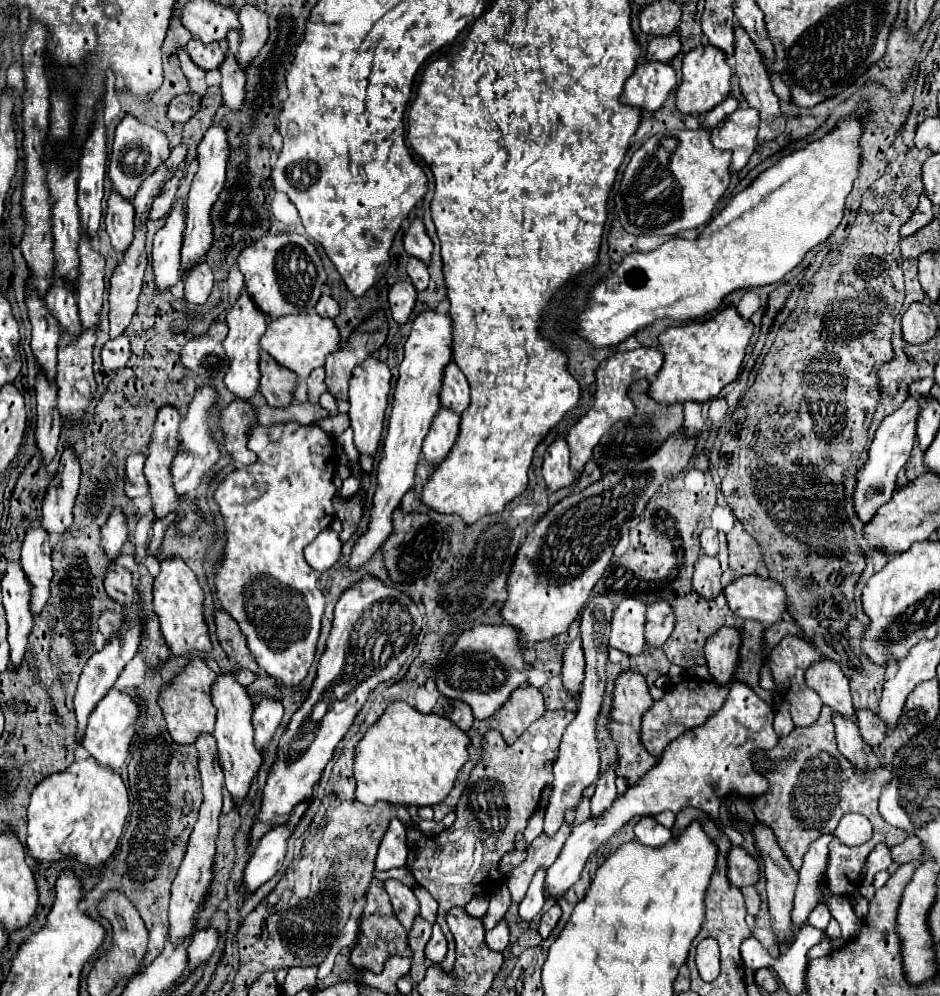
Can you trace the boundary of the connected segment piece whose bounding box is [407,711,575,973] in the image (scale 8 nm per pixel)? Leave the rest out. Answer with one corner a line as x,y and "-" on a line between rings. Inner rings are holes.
545,711
513,745
507,745
497,731
489,731
483,739
483,763
471,775
469,785
457,803
457,821
453,827
427,839
419,829
407,829
409,843
419,843
415,863
409,867
421,887
425,887
439,903
437,921
449,941
447,959
441,963
443,971
451,973
455,965
455,939
449,931
445,915
451,907
465,907
475,895
489,895
493,885
503,883
499,875
501,857
513,849
515,835
525,831
531,815
539,807
539,795
551,783
551,769
543,771
543,763
553,763
561,735
571,723
571,711

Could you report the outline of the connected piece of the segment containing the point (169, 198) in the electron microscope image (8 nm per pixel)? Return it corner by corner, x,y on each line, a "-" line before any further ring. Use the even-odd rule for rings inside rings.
171,177
165,187
161,189
161,193
155,197
153,201
153,207
151,207
151,213
149,213
149,219
161,219
165,217
169,211
171,211
171,205
175,201
175,193
177,193
177,187
179,187
179,177

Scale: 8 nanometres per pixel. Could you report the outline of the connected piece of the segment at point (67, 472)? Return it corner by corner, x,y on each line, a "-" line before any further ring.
65,449
61,455
61,465
53,481
49,483
47,497
43,503
41,525
47,533
63,535
73,523
73,507
79,487
79,461
73,449

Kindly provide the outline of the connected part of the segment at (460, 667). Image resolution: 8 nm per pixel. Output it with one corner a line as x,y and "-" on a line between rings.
477,625
477,627
471,627
459,635
449,657
445,659
445,665
439,669
437,689
445,697
467,703
473,709
475,719
487,719
511,697
511,693
515,689
525,685
527,673
529,673
529,663
525,661
525,653
527,653
527,647
523,645
521,633
515,627
509,627
509,625

